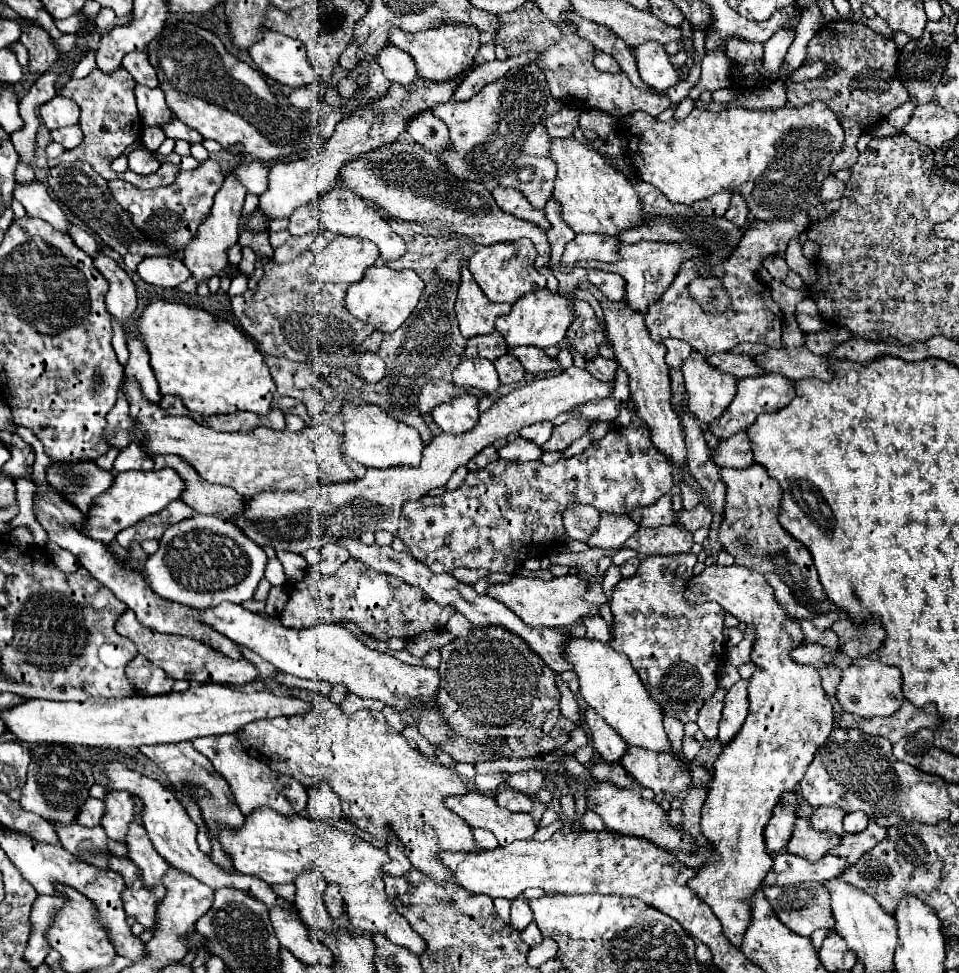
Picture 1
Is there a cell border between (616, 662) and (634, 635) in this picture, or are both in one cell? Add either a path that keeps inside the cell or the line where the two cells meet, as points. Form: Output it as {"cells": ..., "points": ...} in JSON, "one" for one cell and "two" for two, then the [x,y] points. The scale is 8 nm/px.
{"cells":"two","points":[[609,643],[614,651],[622,652],[630,659],[631,666],[634,667],[642,683],[646,686],[650,697],[660,706],[663,715]]}

